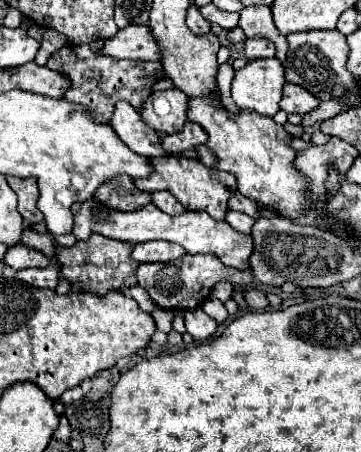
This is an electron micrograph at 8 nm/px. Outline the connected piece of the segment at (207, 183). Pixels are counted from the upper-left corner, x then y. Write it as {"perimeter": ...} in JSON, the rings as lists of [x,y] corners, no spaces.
{"perimeter":[[[174,155],[164,157],[164,159],[154,159],[154,167],[156,171],[150,177],[134,179],[136,187],[142,187],[142,191],[148,191],[148,193],[170,191],[188,211],[206,211],[216,221],[226,219],[228,199],[236,193],[236,177],[232,177],[232,173],[210,169],[198,163],[196,159],[188,159],[188,157],[178,159]]]}

